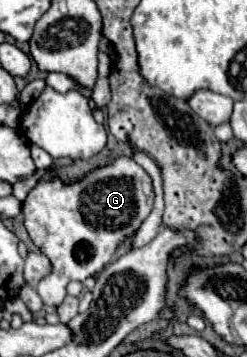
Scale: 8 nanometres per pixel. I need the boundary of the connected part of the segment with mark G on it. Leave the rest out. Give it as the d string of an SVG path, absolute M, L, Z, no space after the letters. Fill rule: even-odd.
M128 156L98 166L72 184L62 182L58 174L40 180L24 198L22 214L30 240L52 262L52 274L42 278L36 286L42 302L56 308L66 298L66 286L74 276L98 274L120 244L140 228L152 204L152 178Z

